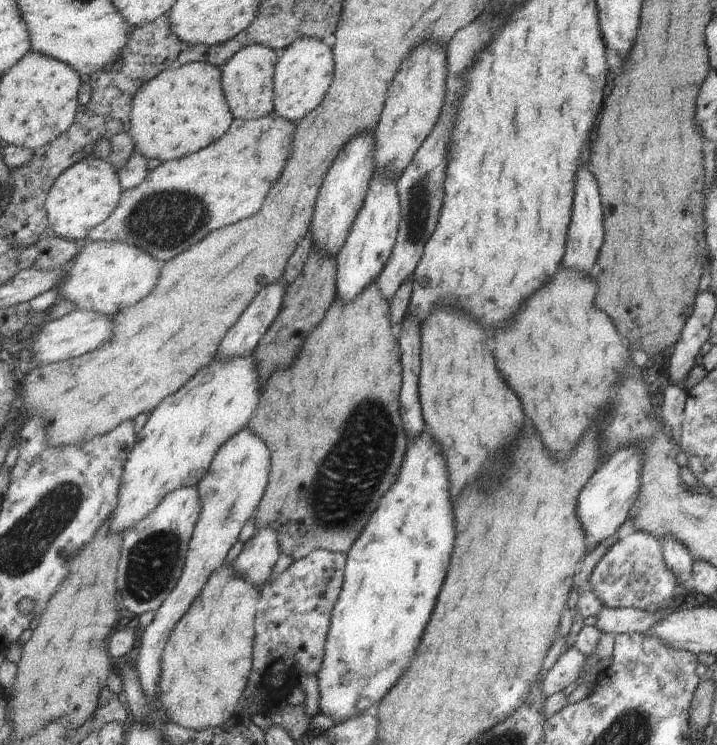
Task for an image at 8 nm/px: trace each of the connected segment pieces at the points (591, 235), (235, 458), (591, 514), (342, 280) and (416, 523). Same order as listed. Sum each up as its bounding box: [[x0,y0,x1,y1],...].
[[563,164,603,270],[135,428,271,705],[576,445,644,544],[337,175,402,301],[317,430,457,724]]

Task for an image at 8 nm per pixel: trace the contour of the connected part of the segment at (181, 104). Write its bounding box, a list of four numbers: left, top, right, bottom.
[130,63,234,163]

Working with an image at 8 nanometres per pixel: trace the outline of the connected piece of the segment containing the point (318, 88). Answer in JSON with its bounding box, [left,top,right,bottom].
[274,38,335,122]

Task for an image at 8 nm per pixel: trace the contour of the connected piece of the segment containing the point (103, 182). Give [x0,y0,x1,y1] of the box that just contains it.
[46,155,124,243]

